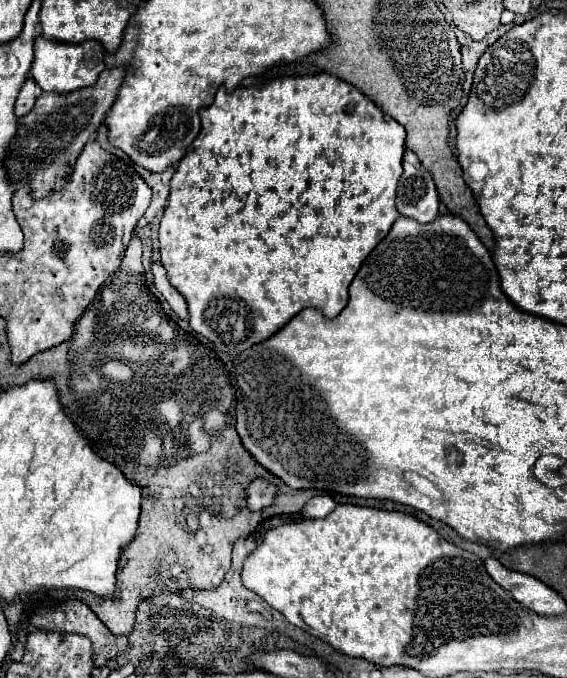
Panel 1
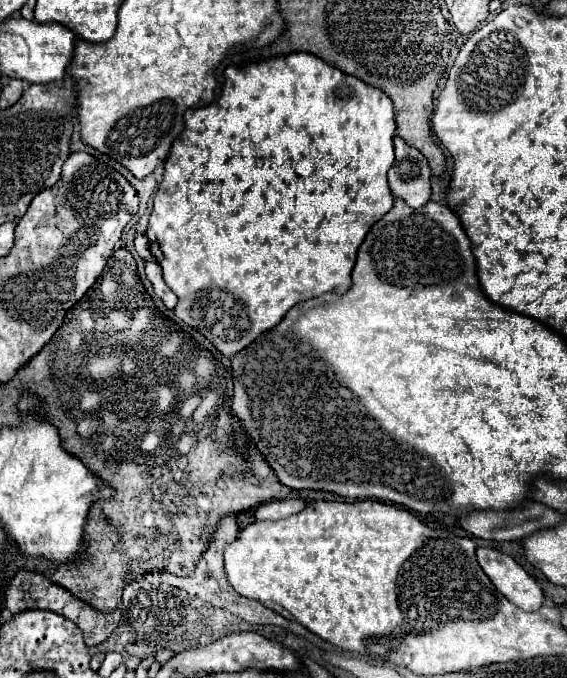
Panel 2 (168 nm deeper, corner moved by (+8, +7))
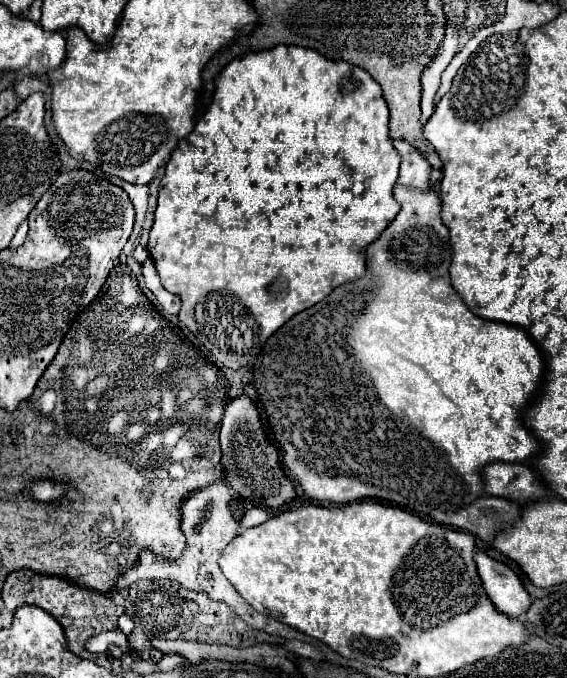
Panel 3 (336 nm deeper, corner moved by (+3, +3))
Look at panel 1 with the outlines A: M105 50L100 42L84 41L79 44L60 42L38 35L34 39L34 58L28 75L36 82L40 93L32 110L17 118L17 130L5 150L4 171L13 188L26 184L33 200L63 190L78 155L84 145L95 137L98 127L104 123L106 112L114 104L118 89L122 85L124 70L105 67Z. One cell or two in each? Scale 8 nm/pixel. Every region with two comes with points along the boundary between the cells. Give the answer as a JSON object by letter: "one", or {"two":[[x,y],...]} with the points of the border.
{"A":{"two":[[105,67],[99,73],[95,82],[90,85],[73,89],[66,93],[40,91]]}}

